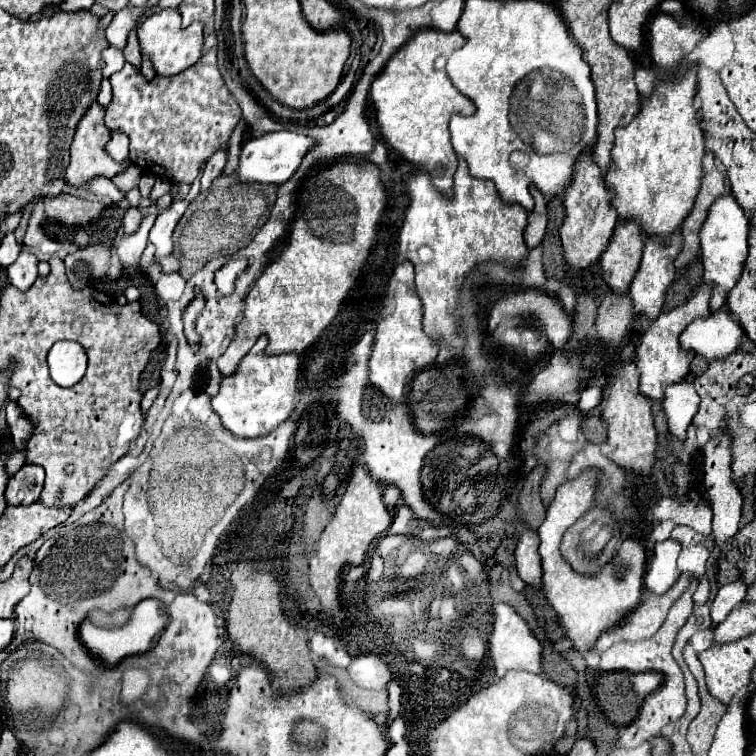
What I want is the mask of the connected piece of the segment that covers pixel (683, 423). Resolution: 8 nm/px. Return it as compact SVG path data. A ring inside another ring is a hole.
M679 382L677 386L665 388L663 408L669 420L669 432L681 442L687 438L687 428L699 408L699 394L691 382Z

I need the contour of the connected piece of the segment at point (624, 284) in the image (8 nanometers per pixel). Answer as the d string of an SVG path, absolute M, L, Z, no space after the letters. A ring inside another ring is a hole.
M619 222L615 234L601 256L601 270L607 286L615 294L625 294L641 264L645 238L637 222Z

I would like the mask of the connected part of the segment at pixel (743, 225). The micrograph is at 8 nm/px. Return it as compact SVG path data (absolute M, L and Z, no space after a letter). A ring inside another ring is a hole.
M725 194L717 198L717 202L711 206L709 216L701 228L701 262L703 262L703 280L705 284L713 284L711 288L711 312L719 312L725 302L729 290L737 284L745 258L747 258L747 244L749 238L749 220L737 200L731 194Z

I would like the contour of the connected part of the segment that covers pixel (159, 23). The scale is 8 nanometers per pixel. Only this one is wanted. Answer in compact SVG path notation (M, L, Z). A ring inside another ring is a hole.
M165 8L157 14L147 16L137 26L137 38L141 44L141 54L151 60L155 74L161 76L175 76L201 58L203 48L203 22L193 22L187 28L181 28L181 14L177 8Z

